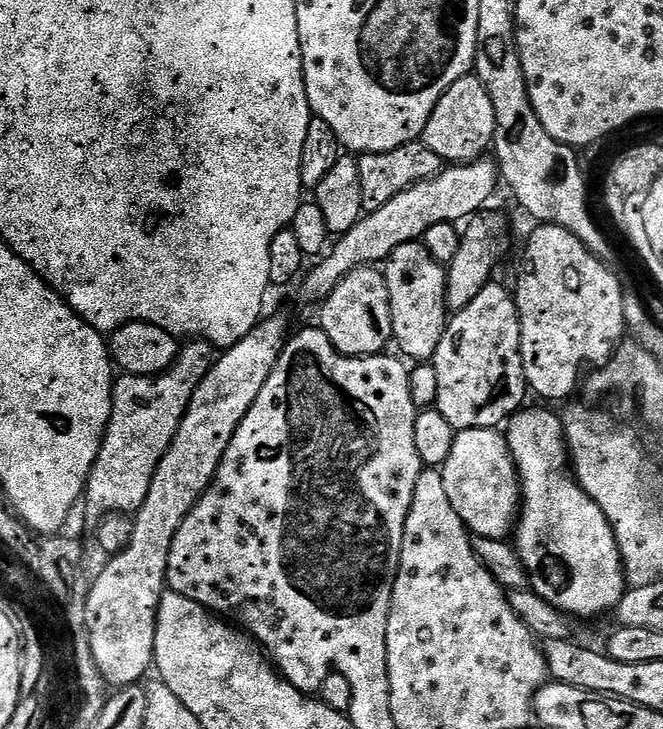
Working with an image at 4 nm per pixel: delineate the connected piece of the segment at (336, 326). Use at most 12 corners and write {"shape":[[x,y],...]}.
{"shape":[[355,268],[322,301],[318,327],[347,356],[392,340],[383,271]]}

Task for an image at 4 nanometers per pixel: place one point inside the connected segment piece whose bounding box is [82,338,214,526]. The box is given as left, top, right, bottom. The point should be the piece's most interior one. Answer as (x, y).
(146, 410)

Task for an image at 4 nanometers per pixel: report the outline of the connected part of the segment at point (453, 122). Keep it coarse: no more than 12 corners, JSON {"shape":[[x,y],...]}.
{"shape":[[469,74],[442,94],[422,142],[441,162],[492,148],[494,102]]}

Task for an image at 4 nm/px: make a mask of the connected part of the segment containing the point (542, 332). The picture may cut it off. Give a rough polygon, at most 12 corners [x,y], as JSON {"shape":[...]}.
{"shape":[[570,230],[528,236],[524,383],[577,391],[625,339],[626,289]]}

